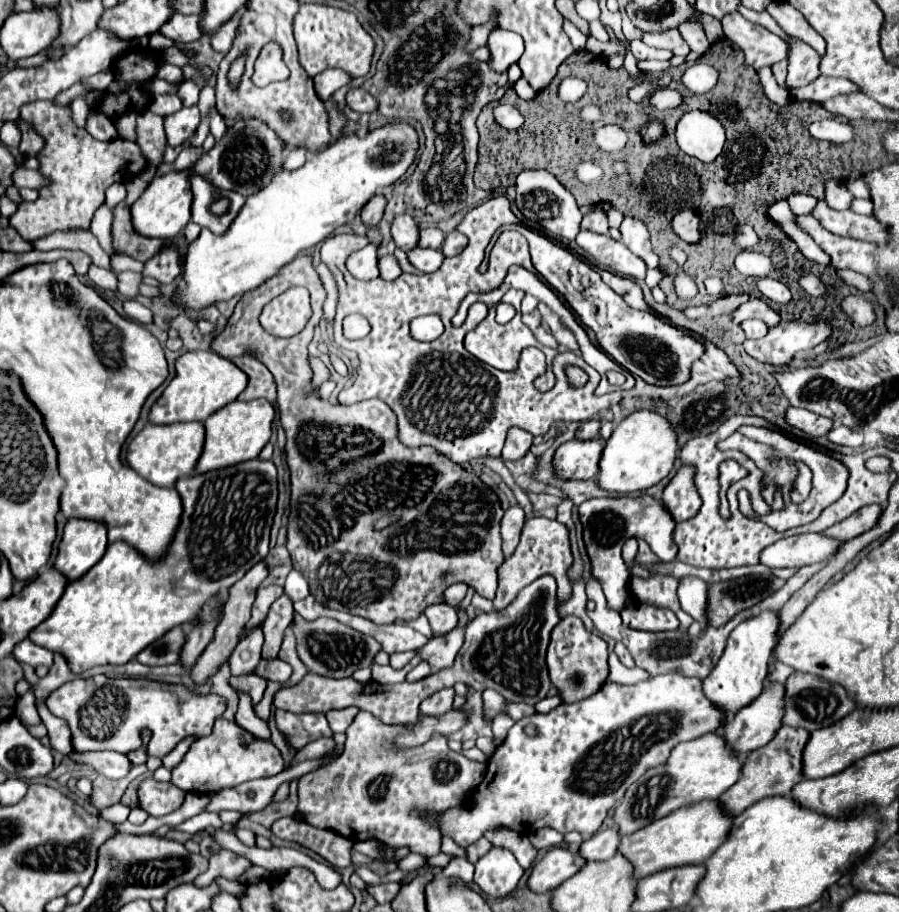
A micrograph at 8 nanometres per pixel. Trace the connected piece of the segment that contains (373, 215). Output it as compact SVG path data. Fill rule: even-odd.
M382 194L374 196L368 204L364 204L360 216L362 216L362 222L366 226L376 226L382 218L382 212L384 212L384 206L386 206L386 198Z

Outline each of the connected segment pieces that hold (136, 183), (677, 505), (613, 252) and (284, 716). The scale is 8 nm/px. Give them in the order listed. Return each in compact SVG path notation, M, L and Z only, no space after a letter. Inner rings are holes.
M134 178L132 182L126 182L126 186L136 188L136 194L128 194L128 198L114 208L114 224L112 224L114 250L118 254L128 254L134 260L148 262L162 248L174 246L180 252L180 256L184 258L186 250L188 250L188 242L182 234L174 236L174 238L146 238L146 236L136 234L136 230L132 226L132 220L130 220L130 206L142 196L142 192L148 184L142 178Z
M682 466L670 484L662 492L662 504L670 512L674 522L684 522L700 510L702 502L696 494L696 486L692 482L692 466Z
M580 230L576 236L576 244L584 248L600 268L606 268L614 274L628 276L634 280L644 280L646 276L646 264L642 258L632 254L624 242L612 240L608 234L596 234L590 230Z
M276 712L276 728L284 736L286 744L294 750L304 748L308 742L322 736L332 736L328 720L324 714L292 714Z

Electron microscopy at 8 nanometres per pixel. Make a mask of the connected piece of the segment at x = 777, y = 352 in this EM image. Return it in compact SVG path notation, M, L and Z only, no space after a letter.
M780 322L776 328L770 328L764 338L745 340L743 347L758 362L772 366L788 366L796 352L814 348L816 344L824 342L830 334L832 328L828 326L828 322Z

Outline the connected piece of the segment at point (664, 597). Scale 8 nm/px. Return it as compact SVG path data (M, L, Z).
M652 572L648 580L642 580L636 576L632 576L630 580L630 590L638 602L650 602L654 606L670 608L680 620L680 630L686 632L688 626L692 624L692 618L686 616L684 610L680 608L680 602L676 598L676 586L678 586L678 580L656 572Z

